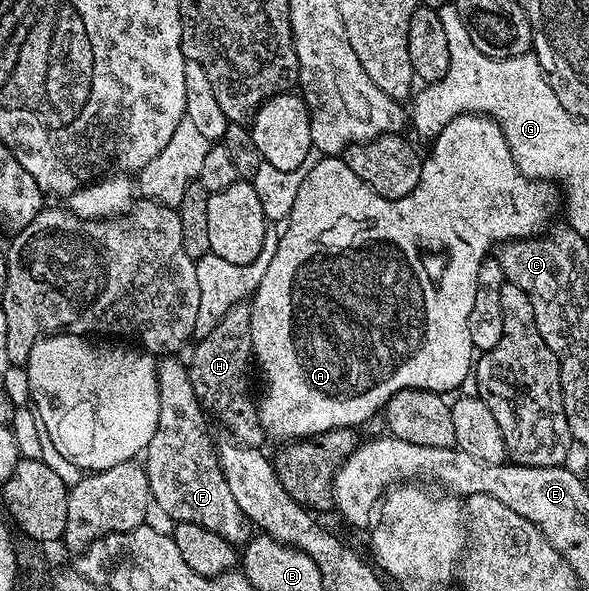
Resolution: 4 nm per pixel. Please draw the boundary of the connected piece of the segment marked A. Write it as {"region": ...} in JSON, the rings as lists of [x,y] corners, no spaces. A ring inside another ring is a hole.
{"region":[[[460,114],[431,143],[432,151],[423,159],[420,183],[414,192],[401,198],[378,196],[354,172],[350,172],[343,157],[324,156],[308,166],[308,174],[301,181],[298,196],[286,225],[276,239],[276,251],[272,253],[266,276],[258,284],[256,293],[250,299],[250,338],[253,341],[255,365],[260,365],[268,391],[258,402],[261,424],[269,435],[280,440],[303,440],[314,434],[321,434],[333,428],[350,426],[360,428],[363,422],[379,415],[389,400],[403,390],[434,390],[437,392],[459,391],[468,375],[474,370],[474,347],[470,340],[470,308],[474,308],[474,292],[478,288],[478,268],[494,248],[516,238],[531,238],[549,229],[556,210],[561,209],[562,194],[551,182],[538,178],[527,178],[514,164],[510,144],[494,119],[486,114]]]}

